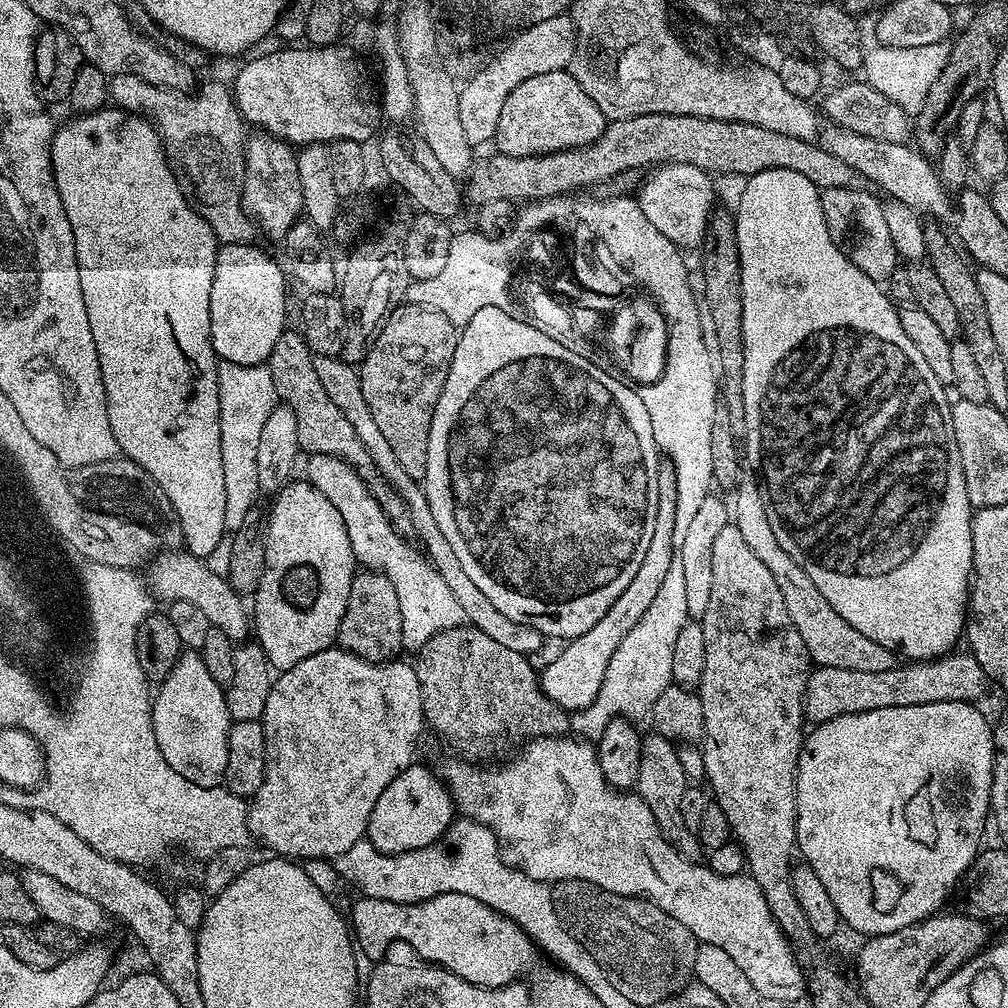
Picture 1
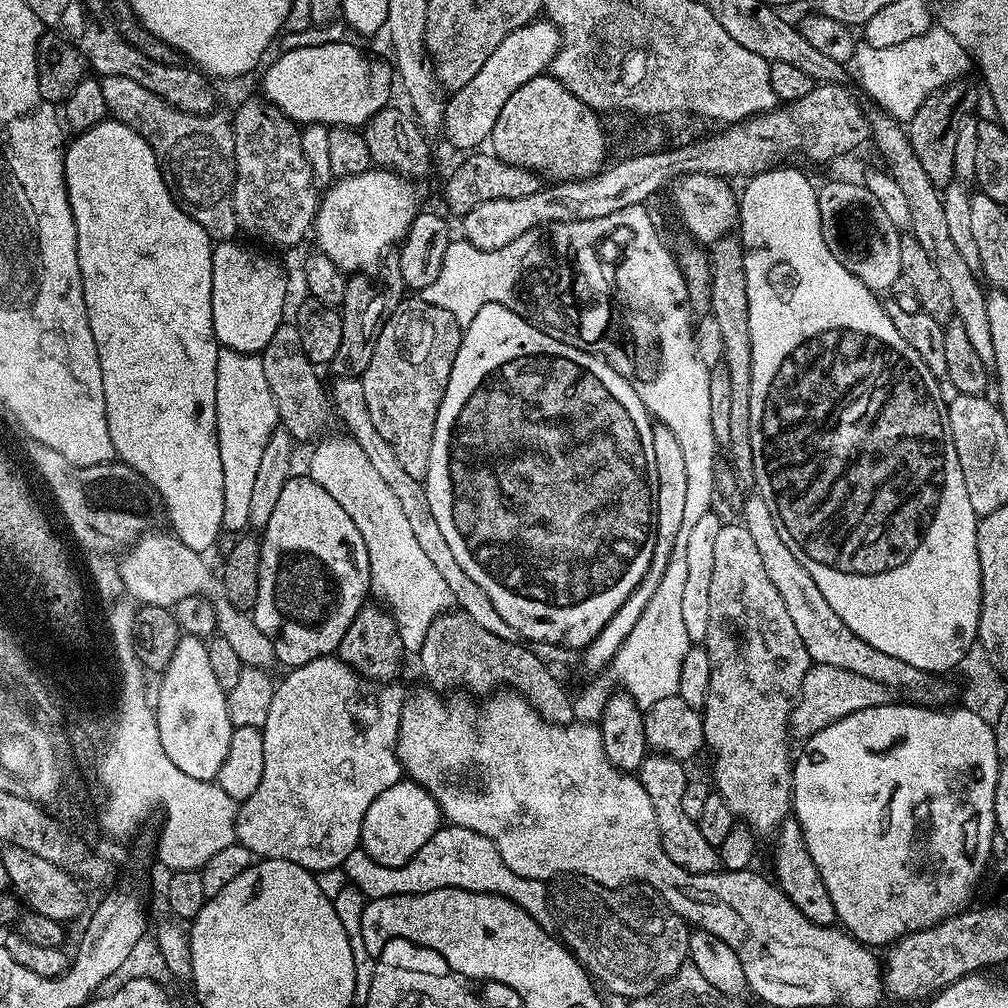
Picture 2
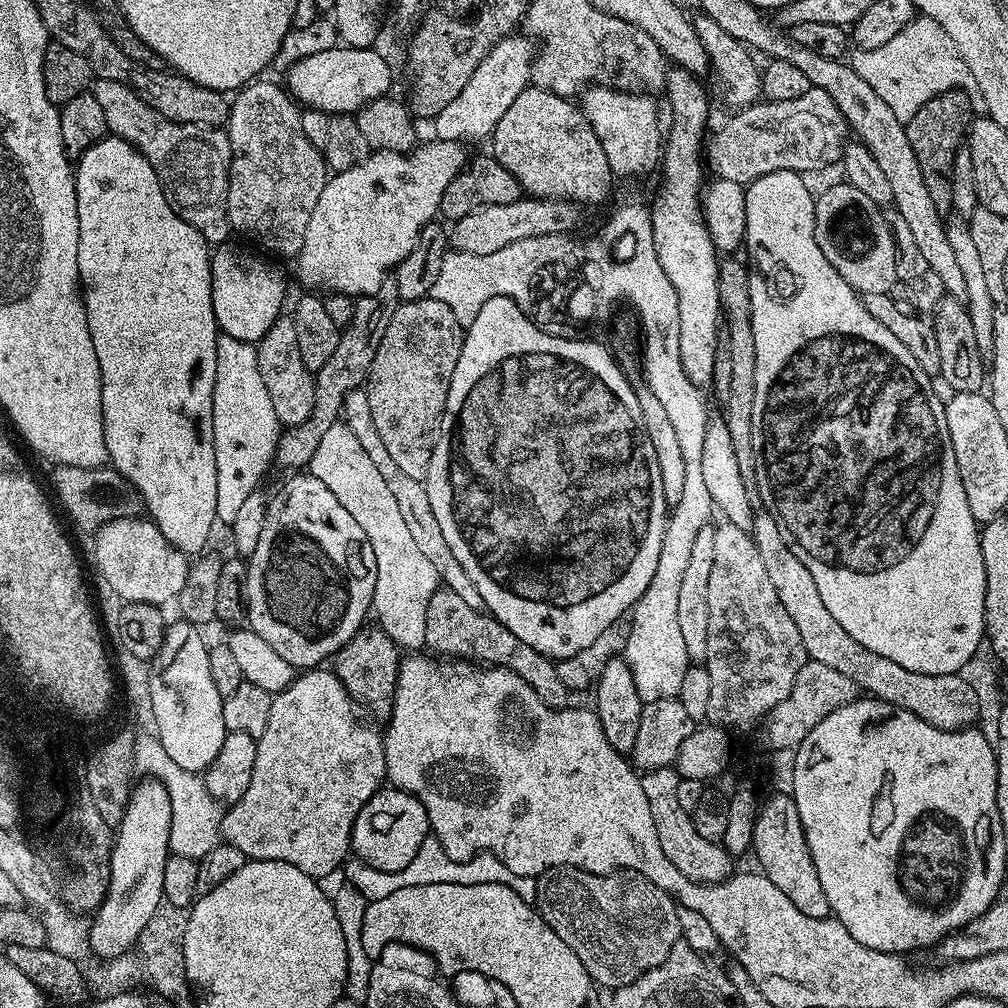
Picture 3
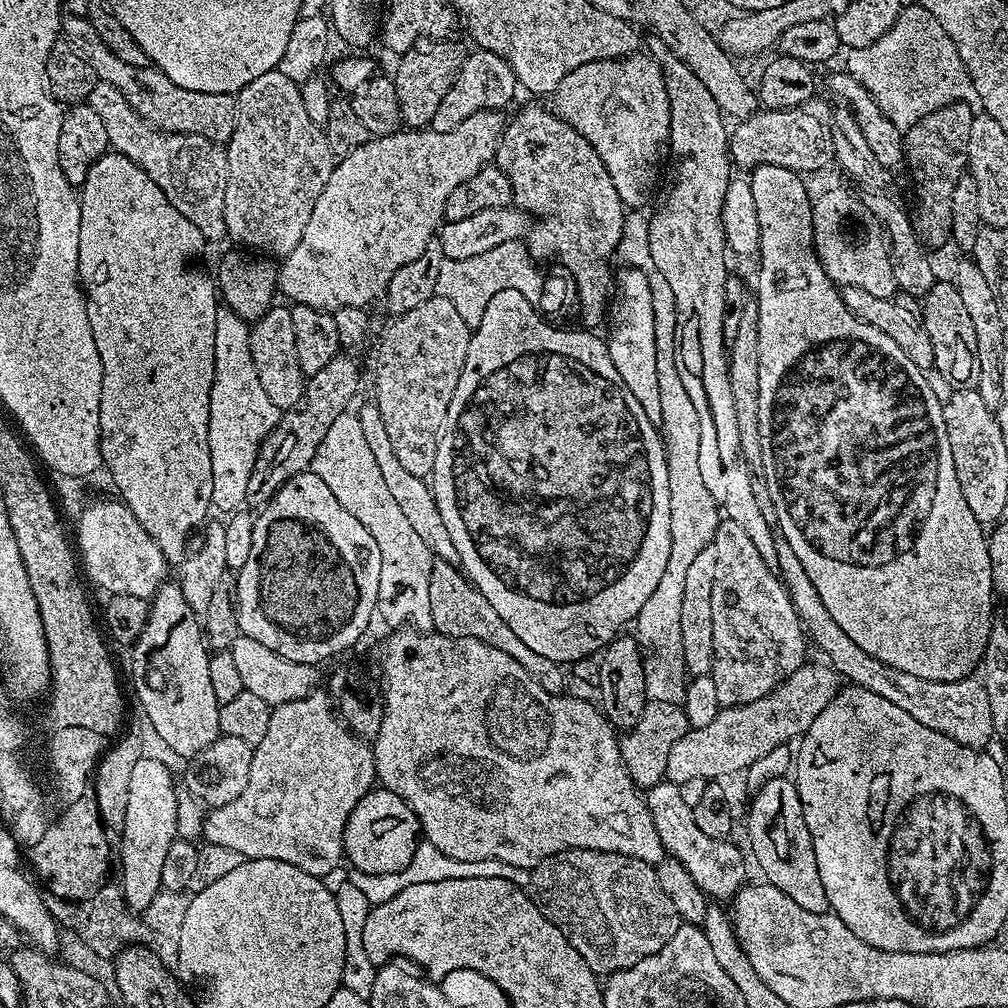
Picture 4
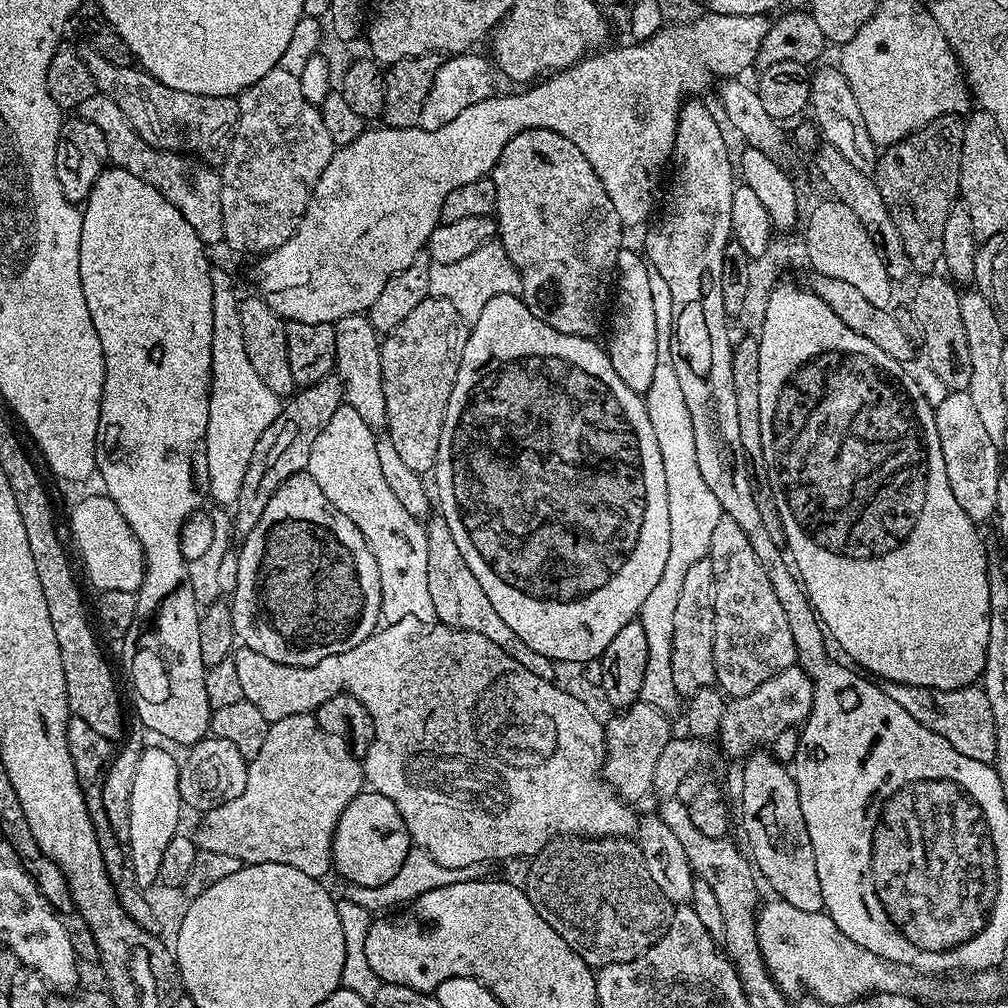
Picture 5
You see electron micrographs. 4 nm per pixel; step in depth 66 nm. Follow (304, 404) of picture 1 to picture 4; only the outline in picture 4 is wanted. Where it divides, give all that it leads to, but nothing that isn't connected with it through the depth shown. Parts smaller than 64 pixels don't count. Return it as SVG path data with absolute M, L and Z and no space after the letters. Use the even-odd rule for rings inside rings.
M273 306L266 314L259 316L250 328L250 354L254 358L254 370L258 370L258 382L262 382L262 390L266 390L266 395L274 406L281 410L291 410L299 408L304 399L304 389L306 387L306 377L298 366L298 354L294 350L294 318L292 308L279 308Z

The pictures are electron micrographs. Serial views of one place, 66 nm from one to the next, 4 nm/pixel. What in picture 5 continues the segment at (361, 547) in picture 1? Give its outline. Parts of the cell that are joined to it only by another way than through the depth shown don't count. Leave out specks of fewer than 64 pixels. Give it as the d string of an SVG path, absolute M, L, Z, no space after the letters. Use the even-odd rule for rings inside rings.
M345 402L311 444L306 471L331 504L350 518L366 538L378 562L383 623L397 624L402 622L402 618L418 618L431 624L436 620L436 615L434 602L430 602L430 586L426 586L428 533L419 521L406 513L387 485L378 463L376 441L373 429Z

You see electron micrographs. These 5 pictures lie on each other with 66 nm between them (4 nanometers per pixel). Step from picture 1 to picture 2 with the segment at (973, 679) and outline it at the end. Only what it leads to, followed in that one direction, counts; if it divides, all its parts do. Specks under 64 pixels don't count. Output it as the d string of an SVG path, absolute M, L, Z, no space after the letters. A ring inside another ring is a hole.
M813 664L808 669L800 694L792 706L790 732L795 739L797 736L797 741L803 742L809 736L818 734L818 730L838 722L838 718L846 718L846 714L856 714L858 710L868 710L870 706L886 706L893 703L893 700L892 689L882 686L882 682L874 682L874 678L841 670L838 666Z

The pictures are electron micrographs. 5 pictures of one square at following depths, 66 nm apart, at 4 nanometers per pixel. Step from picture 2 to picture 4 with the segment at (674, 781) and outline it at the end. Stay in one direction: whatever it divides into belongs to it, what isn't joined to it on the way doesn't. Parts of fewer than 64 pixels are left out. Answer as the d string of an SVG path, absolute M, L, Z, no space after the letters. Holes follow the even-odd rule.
M663 779L646 792L650 818L654 818L654 826L658 830L658 838L665 853L671 859L682 862L690 878L694 878L696 885L704 891L705 897L716 902L731 901L749 879L744 856L732 845L731 839L715 840L698 830L692 808L682 802L679 790L679 784L672 784Z

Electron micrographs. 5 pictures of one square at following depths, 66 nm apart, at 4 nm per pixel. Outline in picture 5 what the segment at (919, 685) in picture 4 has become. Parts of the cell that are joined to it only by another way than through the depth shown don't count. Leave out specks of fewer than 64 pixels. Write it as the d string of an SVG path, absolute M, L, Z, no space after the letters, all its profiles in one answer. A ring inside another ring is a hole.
M905 684L883 685L886 694L915 718L922 722L926 730L934 730L958 750L958 754L966 754L966 758L974 758L983 764L992 764L995 758L995 726L993 711L990 710L990 701L986 698L984 689L980 686L959 688L958 690L934 690L926 686L906 686Z

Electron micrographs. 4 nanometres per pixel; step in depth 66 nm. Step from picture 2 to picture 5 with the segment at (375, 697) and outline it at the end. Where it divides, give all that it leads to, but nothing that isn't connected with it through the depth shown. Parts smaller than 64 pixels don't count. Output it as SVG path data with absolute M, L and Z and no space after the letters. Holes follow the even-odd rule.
M305 714L271 721L262 742L262 750L248 760L246 790L242 790L234 802L226 802L199 817L200 825L194 831L197 849L230 854L238 858L241 865L282 862L302 870L302 874L317 878L324 878L327 872L331 873L332 835L336 823L342 816L342 810L366 784L361 761L351 754L339 756L332 752L331 746L324 731L316 725L315 715Z

